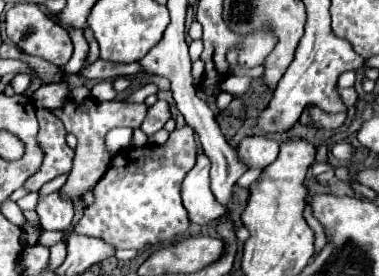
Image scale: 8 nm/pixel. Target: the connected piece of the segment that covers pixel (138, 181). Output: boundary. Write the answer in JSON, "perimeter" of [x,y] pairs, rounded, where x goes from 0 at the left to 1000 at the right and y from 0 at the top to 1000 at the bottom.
{"perimeter":[[[485,453],[454,475],[427,533],[385,525],[311,554],[253,678],[253,736],[201,808],[195,844],[264,859],[311,902],[369,902],[485,844],[501,801],[475,721],[475,663],[517,591],[512,489],[507,460]]]}

